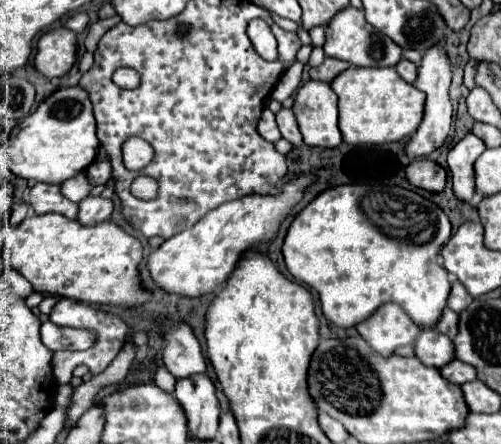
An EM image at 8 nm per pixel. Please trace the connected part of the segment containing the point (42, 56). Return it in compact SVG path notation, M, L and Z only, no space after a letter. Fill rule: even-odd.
M65 26L41 34L35 52L35 68L43 76L65 76L77 60L77 36Z

